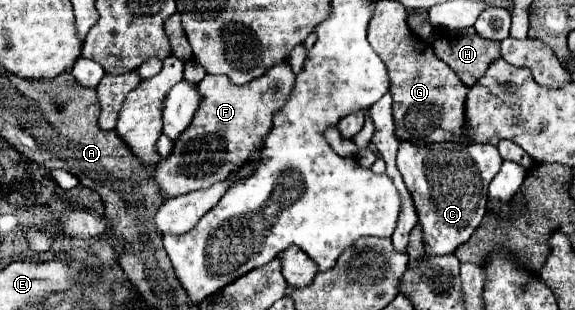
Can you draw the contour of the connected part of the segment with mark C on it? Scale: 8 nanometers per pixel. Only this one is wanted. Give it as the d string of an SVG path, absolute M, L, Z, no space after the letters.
M401 142L399 144L399 152L397 152L397 166L399 166L399 172L401 172L401 176L403 176L403 180L405 180L405 184L407 184L407 190L411 192L411 198L413 198L413 204L415 204L415 210L417 210L417 216L419 216L419 224L421 224L421 228L423 228L423 240L425 240L425 256L421 258L421 260L425 260L425 258L431 258L431 256L443 256L443 254L453 254L455 250L457 250L457 246L461 246L463 242L467 242L469 238L471 238L471 234L479 228L479 224L481 224L481 220L483 220L483 216L485 216L485 212L487 212L487 188L489 188L489 182L495 178L495 174L499 172L499 168L501 168L501 164L503 164L503 158L499 156L499 152L497 152L497 148L493 146L493 144L459 144L459 142L443 142L443 144L431 144L431 148L423 148L423 146L415 146L415 144L411 144L411 142Z

